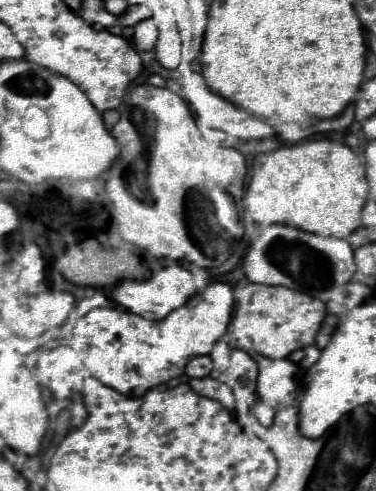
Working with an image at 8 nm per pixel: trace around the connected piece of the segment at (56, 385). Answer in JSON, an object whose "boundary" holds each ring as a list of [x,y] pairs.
{"boundary":[[[60,346],[38,356],[36,376],[56,398],[72,394],[76,374],[76,354],[68,346]]]}

